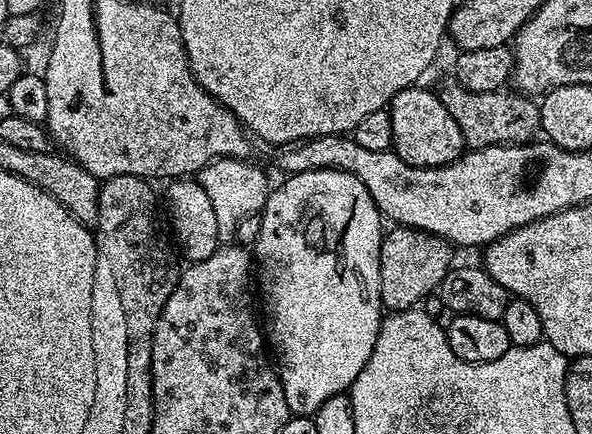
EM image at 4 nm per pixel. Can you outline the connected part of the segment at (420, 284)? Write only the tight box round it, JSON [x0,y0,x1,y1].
[380,227,452,311]

